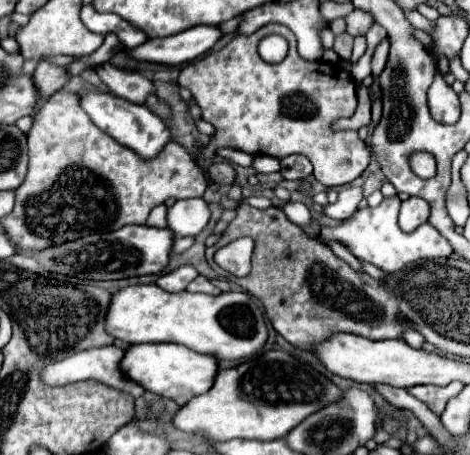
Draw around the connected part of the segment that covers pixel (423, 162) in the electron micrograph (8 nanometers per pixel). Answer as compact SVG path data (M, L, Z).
M425 151L411 153L409 165L415 167L415 173L419 177L433 177L435 175L435 157L431 153L425 153Z

